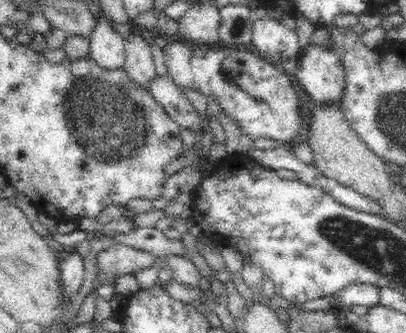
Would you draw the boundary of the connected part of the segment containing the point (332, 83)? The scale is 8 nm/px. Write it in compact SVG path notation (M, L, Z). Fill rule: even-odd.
M311 45L302 50L295 76L317 105L340 106L346 95L346 70L333 51Z

